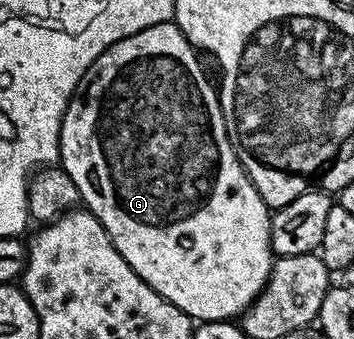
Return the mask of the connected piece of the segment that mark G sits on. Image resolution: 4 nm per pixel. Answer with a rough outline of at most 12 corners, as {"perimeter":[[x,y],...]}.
{"perimeter":[[174,20],[85,71],[59,161],[153,291],[230,321],[272,210]]}

